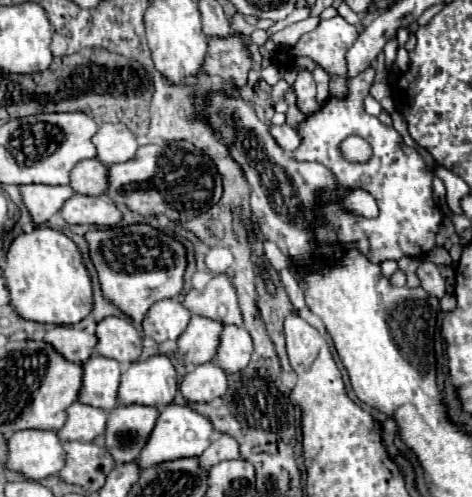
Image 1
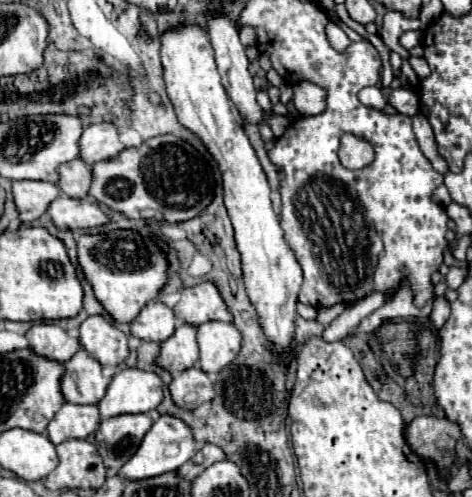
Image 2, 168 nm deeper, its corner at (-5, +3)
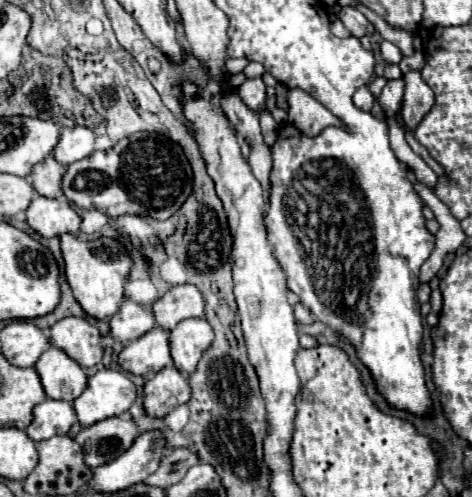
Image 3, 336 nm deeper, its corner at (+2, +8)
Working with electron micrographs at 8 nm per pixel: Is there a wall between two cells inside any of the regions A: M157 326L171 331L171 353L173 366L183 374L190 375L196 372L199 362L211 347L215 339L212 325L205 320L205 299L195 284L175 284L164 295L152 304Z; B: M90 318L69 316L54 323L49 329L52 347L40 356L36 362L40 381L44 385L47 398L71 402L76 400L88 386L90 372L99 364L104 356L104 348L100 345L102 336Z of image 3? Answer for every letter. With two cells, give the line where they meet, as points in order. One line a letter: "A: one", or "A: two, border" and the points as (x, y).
A: two, border (203, 317), (194, 316), (182, 319), (171, 331)
B: two, border (52, 345), (63, 349), (88, 371)

